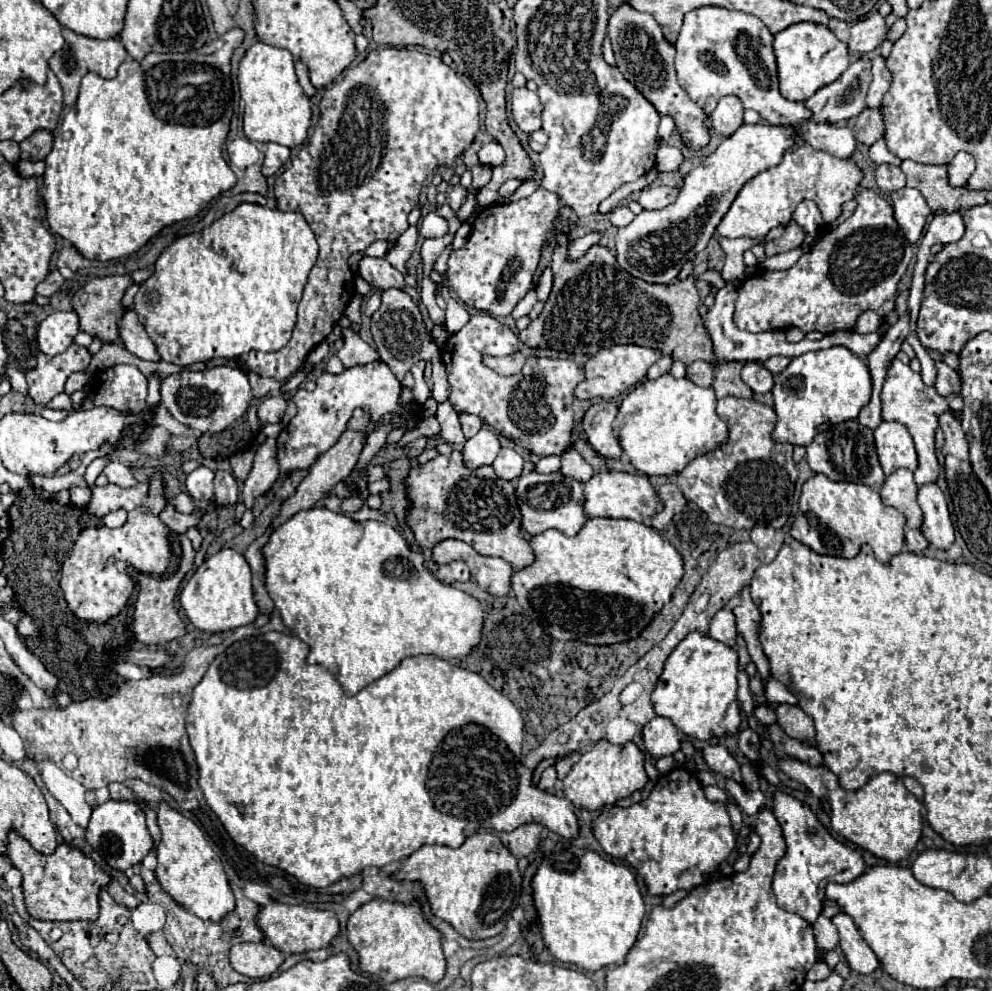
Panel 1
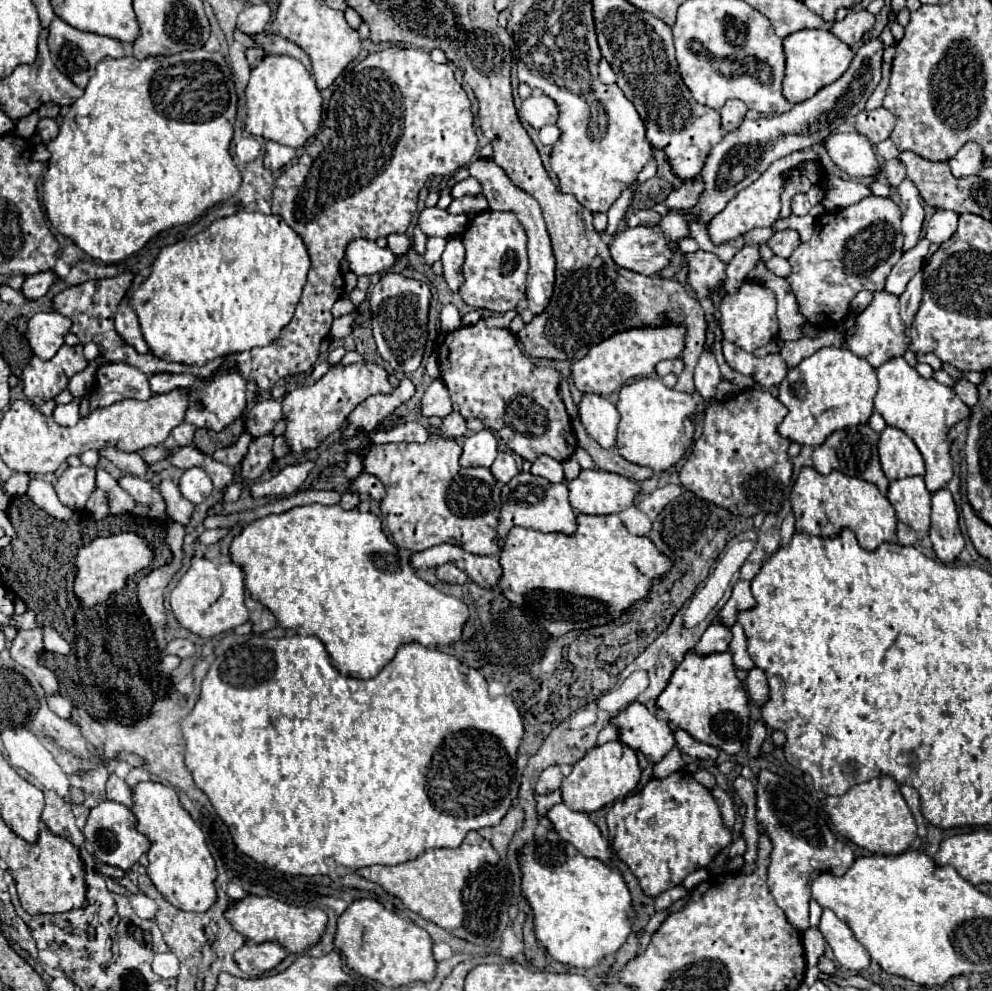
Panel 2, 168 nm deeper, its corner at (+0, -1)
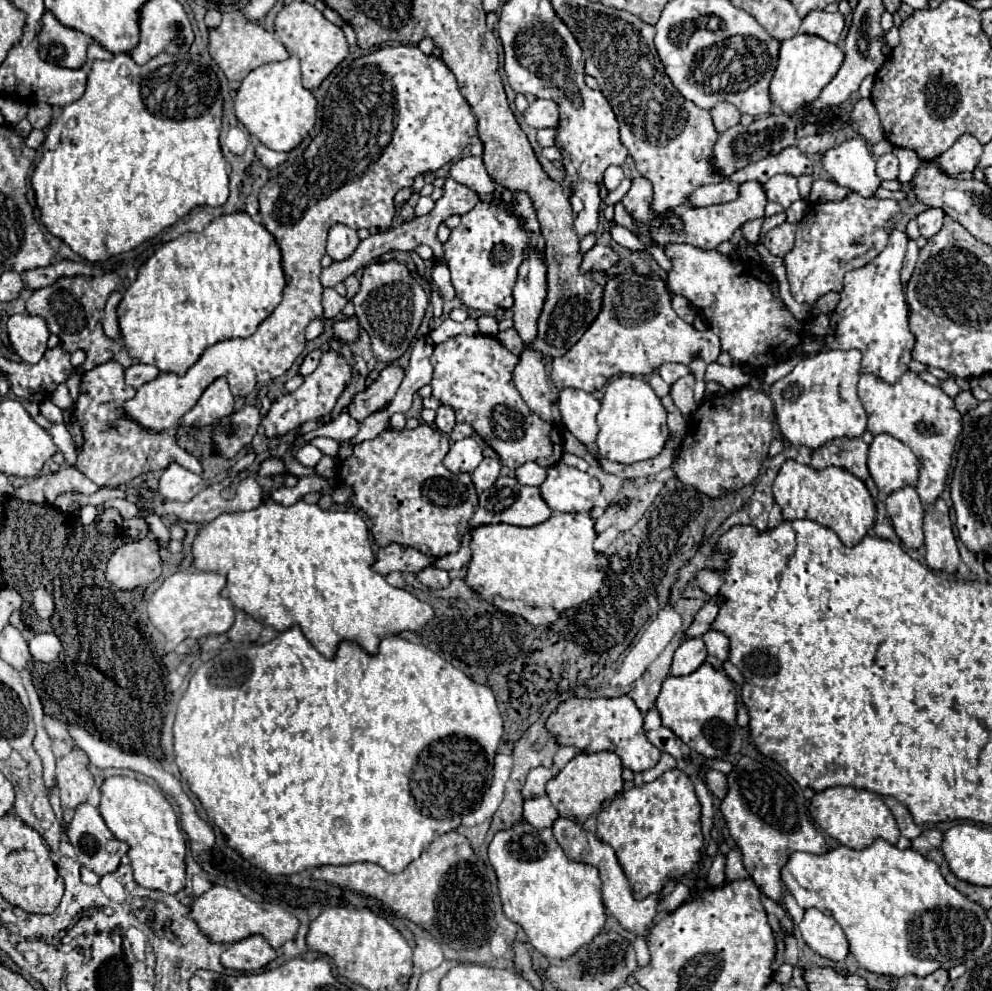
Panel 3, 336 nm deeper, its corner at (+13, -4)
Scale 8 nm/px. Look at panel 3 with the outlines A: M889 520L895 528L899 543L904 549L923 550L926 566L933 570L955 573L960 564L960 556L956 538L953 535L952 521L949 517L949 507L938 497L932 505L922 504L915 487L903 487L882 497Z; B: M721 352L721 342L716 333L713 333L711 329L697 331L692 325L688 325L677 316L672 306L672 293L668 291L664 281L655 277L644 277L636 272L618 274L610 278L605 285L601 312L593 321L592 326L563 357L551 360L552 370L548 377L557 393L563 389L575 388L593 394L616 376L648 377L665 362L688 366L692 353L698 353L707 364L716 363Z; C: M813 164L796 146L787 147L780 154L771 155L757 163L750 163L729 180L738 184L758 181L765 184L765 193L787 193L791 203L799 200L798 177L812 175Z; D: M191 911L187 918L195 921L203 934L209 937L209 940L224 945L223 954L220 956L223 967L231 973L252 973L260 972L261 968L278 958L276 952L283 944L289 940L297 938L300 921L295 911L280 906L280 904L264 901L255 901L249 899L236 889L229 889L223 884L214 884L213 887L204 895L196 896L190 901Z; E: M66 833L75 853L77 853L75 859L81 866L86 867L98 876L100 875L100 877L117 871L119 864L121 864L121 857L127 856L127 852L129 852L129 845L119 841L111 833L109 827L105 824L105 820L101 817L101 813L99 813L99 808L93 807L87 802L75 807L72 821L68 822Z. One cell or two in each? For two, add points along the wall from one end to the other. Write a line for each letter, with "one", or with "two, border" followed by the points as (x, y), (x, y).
A: two, border (925, 506), (921, 523), (923, 549)
B: one
C: two, border (796, 178), (788, 174), (775, 174), (763, 183)
D: two, border (225, 947), (251, 934), (260, 934), (275, 950)
E: one

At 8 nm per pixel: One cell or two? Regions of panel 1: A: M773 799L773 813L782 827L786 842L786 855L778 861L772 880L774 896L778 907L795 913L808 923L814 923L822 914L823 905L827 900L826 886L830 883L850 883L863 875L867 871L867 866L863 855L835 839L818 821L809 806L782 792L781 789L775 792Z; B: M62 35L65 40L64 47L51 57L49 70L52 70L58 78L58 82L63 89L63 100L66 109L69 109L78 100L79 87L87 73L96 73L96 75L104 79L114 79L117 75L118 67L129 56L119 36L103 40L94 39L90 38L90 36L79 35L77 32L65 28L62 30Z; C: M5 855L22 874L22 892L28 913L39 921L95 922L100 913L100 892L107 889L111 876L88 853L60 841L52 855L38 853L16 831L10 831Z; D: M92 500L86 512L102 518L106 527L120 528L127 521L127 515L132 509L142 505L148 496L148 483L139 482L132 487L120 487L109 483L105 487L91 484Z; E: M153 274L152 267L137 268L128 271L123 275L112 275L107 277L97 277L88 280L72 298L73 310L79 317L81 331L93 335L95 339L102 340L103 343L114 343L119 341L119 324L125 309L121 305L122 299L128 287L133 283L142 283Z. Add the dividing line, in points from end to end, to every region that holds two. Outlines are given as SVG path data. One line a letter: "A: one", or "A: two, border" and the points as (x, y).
A: one
B: one
C: one
D: two, border (128, 512), (124, 508), (118, 508), (108, 512), (102, 518)
E: one

